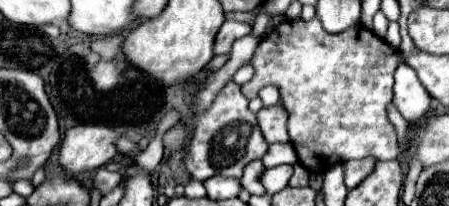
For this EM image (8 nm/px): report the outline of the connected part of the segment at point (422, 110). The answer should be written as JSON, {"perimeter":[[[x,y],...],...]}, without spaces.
{"perimeter":[[[400,64],[394,72],[394,104],[408,122],[422,120],[430,110],[430,94],[408,64]]]}

